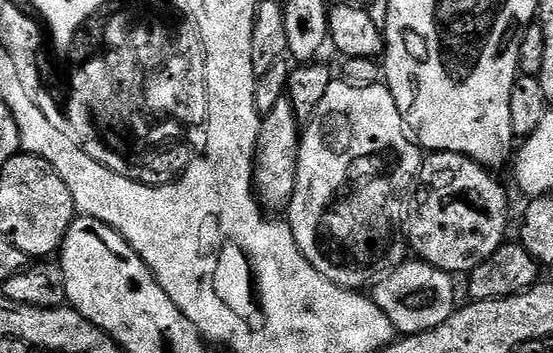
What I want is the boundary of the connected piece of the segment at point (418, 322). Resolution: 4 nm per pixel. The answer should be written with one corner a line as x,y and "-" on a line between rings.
405,260
382,276
384,278
375,286
373,301
379,305
381,312
385,312
385,316
389,316
389,320
400,335
420,334
437,328
445,324
445,320
449,320
449,316
457,309
456,279
443,270
433,268
427,262

